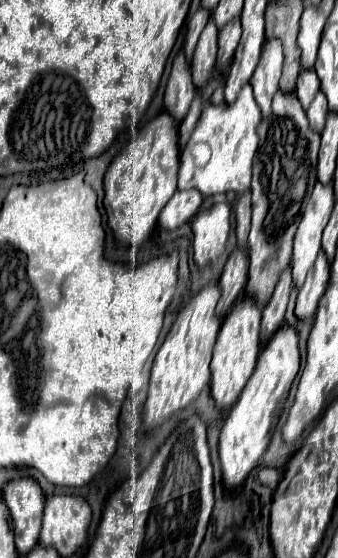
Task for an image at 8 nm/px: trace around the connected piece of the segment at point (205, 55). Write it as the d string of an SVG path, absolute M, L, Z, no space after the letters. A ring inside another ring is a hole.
M210 18L206 28L200 34L194 58L192 58L192 80L196 86L202 86L206 78L210 76L214 64L216 64L216 38L218 38L218 28L214 20Z

